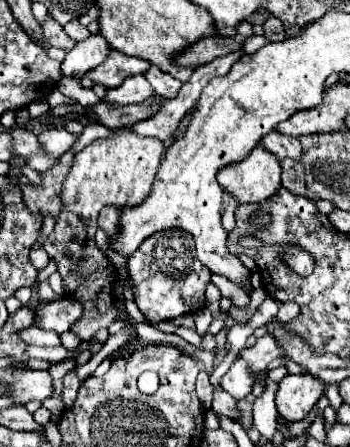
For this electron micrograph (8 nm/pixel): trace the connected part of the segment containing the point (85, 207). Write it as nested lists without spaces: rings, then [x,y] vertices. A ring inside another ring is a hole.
[[[116,129],[110,139],[92,141],[80,153],[74,155],[72,169],[66,175],[64,185],[62,185],[62,211],[58,215],[54,231],[44,239],[42,249],[50,255],[52,261],[56,261],[58,273],[62,275],[62,281],[64,281],[64,297],[66,299],[74,299],[74,301],[82,303],[82,307],[84,307],[82,317],[70,329],[82,341],[94,337],[94,333],[98,329],[108,329],[112,321],[120,319],[122,317],[122,303],[124,303],[122,297],[114,295],[114,287],[118,283],[118,269],[108,261],[108,257],[96,247],[96,241],[94,241],[94,233],[98,229],[98,223],[96,223],[98,213],[106,205],[114,205],[120,211],[126,209],[126,207],[140,205],[150,195],[158,165],[162,161],[162,155],[164,155],[164,145],[162,145],[160,139],[156,139],[156,137],[140,137],[138,133],[128,131],[128,129]]]

